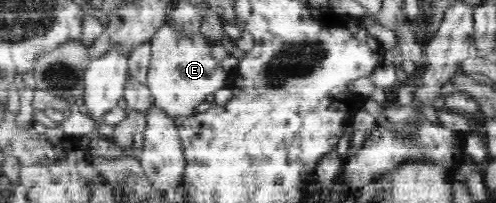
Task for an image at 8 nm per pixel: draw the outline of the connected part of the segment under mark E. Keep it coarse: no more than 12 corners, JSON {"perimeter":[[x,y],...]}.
{"perimeter":[[162,24],[146,85],[172,120],[195,115],[230,74],[205,38]]}

